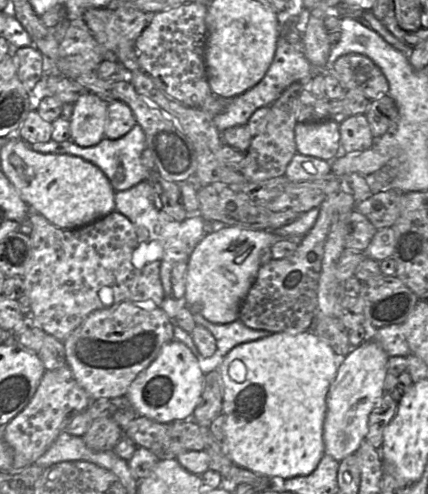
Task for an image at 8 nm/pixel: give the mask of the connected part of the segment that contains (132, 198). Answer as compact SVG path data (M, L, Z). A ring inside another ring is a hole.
M142 181L134 187L117 191L114 196L115 211L127 217L136 229L140 239L154 239L156 242L163 243L164 252L161 257L160 278L166 297L172 296L171 274L176 263L188 260L196 245L208 232L208 223L199 215L189 215L184 221L178 222L169 217L155 206L155 194L148 181Z

